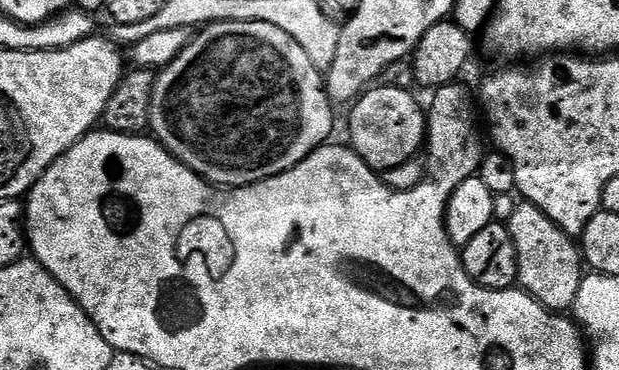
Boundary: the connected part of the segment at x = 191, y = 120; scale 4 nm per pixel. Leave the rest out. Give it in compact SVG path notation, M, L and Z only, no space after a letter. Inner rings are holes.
M222 20L198 29L189 46L185 46L185 50L181 50L181 54L177 54L177 58L173 58L173 62L169 62L169 66L156 75L149 128L154 139L168 148L185 167L196 172L202 180L224 188L243 188L246 184L255 184L258 180L268 180L270 176L287 172L302 162L309 153L316 152L328 143L332 139L331 131L335 128L334 110L336 111L333 101L327 95L324 73L315 69L313 62L309 62L309 54L305 54L305 50L301 50L301 46L297 46L297 42L293 42L293 38L285 34L285 30L269 26L269 22Z

